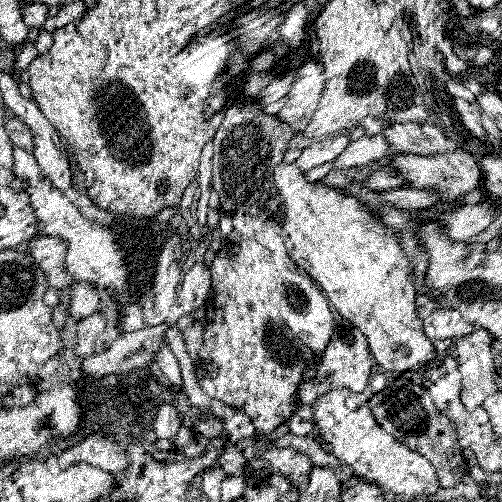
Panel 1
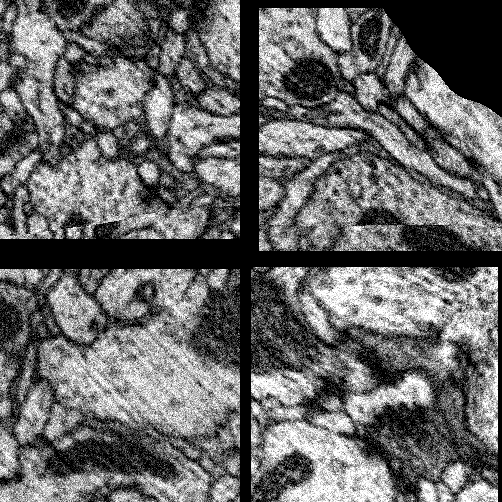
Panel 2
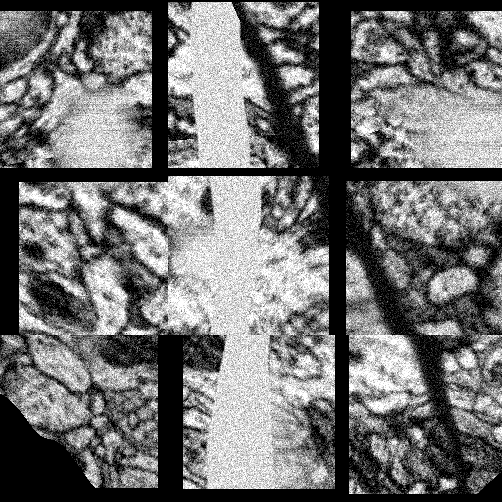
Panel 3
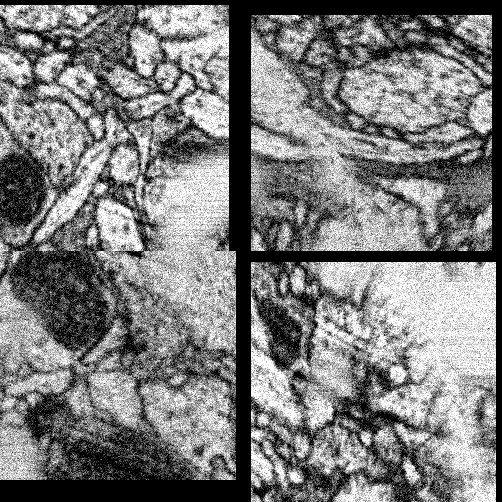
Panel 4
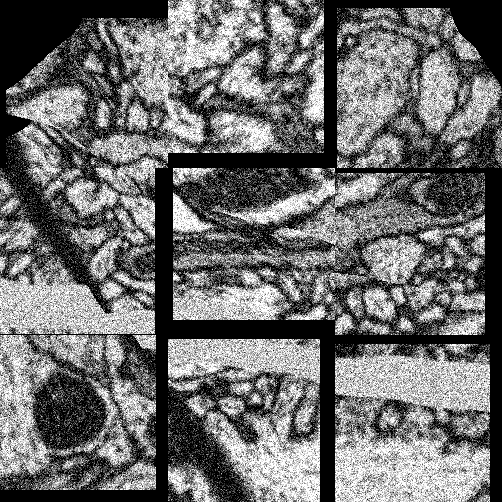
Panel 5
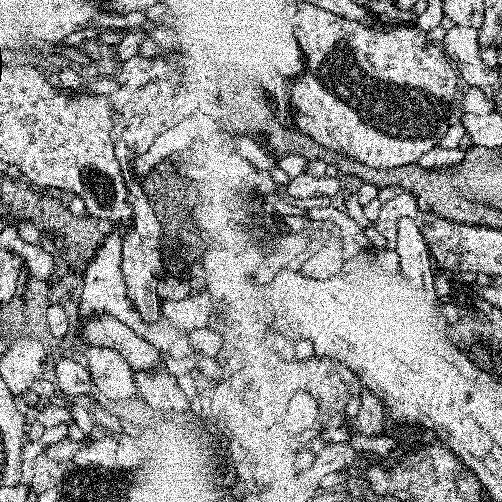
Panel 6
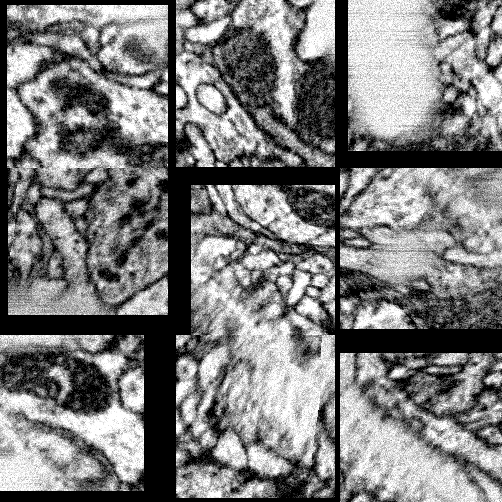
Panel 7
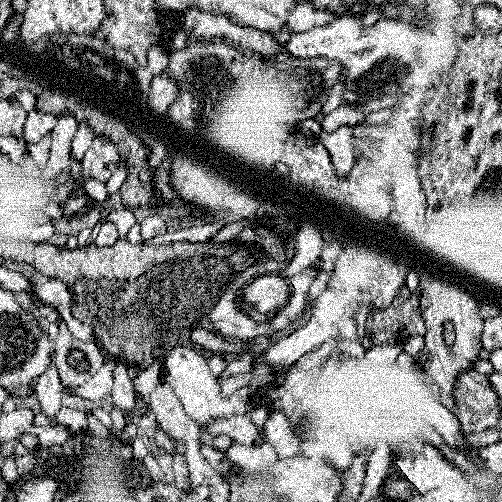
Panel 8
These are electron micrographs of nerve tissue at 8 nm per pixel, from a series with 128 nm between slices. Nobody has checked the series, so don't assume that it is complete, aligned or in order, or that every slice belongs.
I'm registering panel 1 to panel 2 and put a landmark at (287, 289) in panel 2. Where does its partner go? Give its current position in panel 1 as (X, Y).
(210, 169)

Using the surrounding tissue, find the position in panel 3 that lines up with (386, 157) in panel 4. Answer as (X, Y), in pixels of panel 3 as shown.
(295, 63)

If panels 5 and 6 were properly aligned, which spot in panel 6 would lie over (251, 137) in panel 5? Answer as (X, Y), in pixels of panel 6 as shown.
(440, 86)

